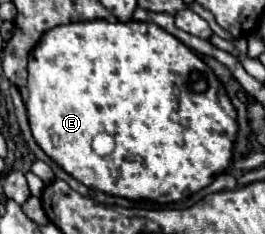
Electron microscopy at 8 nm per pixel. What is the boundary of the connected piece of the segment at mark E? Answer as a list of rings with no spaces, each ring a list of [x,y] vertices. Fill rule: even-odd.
[[[94,19],[94,21],[80,21],[80,23],[70,23],[70,25],[60,25],[60,27],[50,29],[50,33],[42,35],[40,43],[34,47],[34,51],[30,55],[30,63],[28,63],[28,91],[30,91],[30,97],[28,97],[26,109],[28,109],[28,121],[30,121],[30,129],[32,129],[34,139],[38,141],[42,151],[52,161],[56,161],[68,175],[72,175],[74,179],[78,179],[86,187],[104,191],[108,195],[126,197],[126,199],[132,199],[132,201],[136,201],[136,199],[150,199],[150,201],[156,201],[156,203],[178,203],[178,201],[186,199],[188,195],[208,187],[216,179],[216,175],[226,171],[226,167],[230,165],[232,151],[234,151],[234,139],[238,135],[238,123],[236,123],[236,109],[234,109],[226,89],[222,93],[222,83],[216,79],[214,71],[194,51],[190,51],[180,39],[176,39],[170,33],[166,33],[162,27],[158,27],[154,23],[138,23],[138,21],[108,23],[104,19]],[[200,77],[206,79],[208,89],[202,91],[202,93],[196,93],[194,91],[194,83]],[[104,131],[110,133],[114,137],[114,141],[116,141],[116,149],[114,149],[114,153],[110,157],[98,157],[92,151],[92,147],[90,147],[92,137],[98,135],[98,133],[104,133]],[[130,155],[142,157],[142,163],[140,161],[124,161]]]

